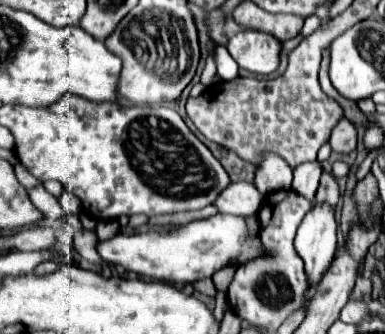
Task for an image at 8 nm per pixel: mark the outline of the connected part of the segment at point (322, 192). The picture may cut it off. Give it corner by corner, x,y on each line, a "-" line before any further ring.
322,172
322,180
320,180
320,186
318,186
318,192
316,192
314,200
316,202
328,202
332,206
336,206
336,202
340,200
338,182
330,172

